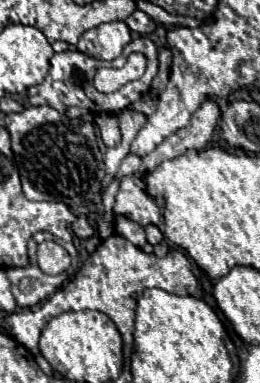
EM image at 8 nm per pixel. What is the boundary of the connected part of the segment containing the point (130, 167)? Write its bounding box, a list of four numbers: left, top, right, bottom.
[115,153,141,183]

